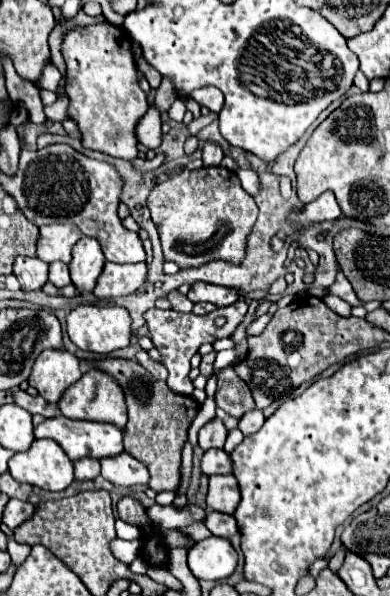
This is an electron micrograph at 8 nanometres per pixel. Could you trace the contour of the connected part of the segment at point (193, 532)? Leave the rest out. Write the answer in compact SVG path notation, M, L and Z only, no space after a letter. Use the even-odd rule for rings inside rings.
M198 521L198 523L192 523L192 525L188 525L188 527L184 527L182 533L190 537L190 539L188 539L190 543L198 543L200 539L206 539L206 537L212 535L212 533L208 531L208 527L206 527L204 523L200 523L200 521Z

